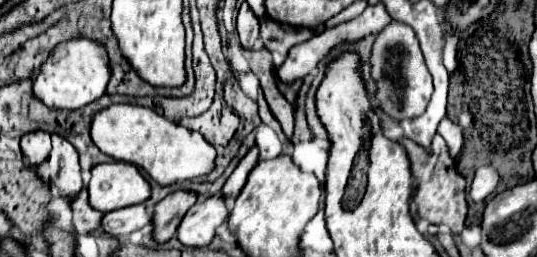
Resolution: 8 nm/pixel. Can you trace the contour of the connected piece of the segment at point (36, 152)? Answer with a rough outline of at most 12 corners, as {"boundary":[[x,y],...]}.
{"boundary":[[26,133],[22,157],[38,167],[52,151],[48,133]]}

